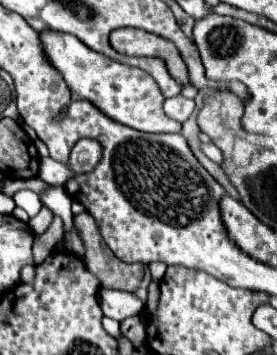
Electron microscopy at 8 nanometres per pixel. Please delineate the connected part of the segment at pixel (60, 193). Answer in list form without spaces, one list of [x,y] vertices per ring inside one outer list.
[[[50,186],[42,196],[40,200],[52,208],[54,214],[60,214],[60,218],[64,220],[64,234],[72,232],[72,212],[70,212],[70,204],[72,204],[72,198],[68,196],[68,192],[64,192],[64,186]]]

